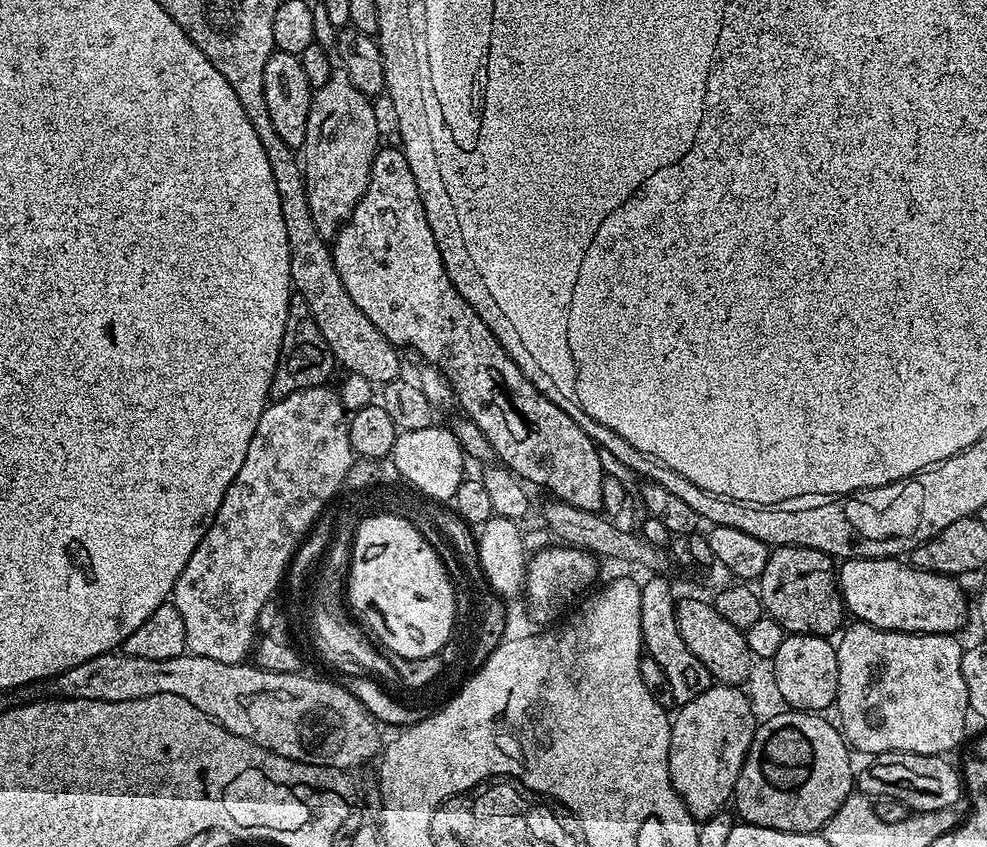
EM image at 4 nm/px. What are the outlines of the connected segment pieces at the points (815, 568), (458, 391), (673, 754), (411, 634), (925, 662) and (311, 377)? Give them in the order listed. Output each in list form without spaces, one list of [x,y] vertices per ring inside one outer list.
[[[773,547],[768,554],[766,570],[760,575],[758,591],[765,613],[777,620],[785,633],[832,638],[845,623],[846,609],[844,597],[840,595],[838,568],[833,557],[822,550]]]
[[[384,146],[377,151],[370,170],[370,179],[366,190],[362,194],[362,198],[356,203],[356,208],[352,212],[348,223],[336,233],[330,247],[332,249],[332,265],[336,267],[338,278],[342,278],[342,286],[346,286],[346,294],[350,294],[350,298],[354,298],[354,306],[358,306],[358,310],[362,310],[362,314],[366,314],[366,318],[370,318],[370,322],[374,322],[374,326],[378,326],[378,330],[391,344],[403,346],[404,343],[408,343],[410,347],[416,348],[417,354],[422,358],[421,361],[427,362],[438,369],[449,380],[449,384],[453,388],[455,403],[458,405],[459,410],[461,408],[476,423],[477,430],[488,439],[489,446],[496,451],[496,456],[500,459],[497,461],[503,467],[529,485],[532,483],[537,484],[540,488],[549,488],[552,491],[551,495],[555,499],[565,500],[570,506],[578,506],[582,510],[590,512],[600,512],[603,509],[602,486],[604,485],[605,474],[599,461],[597,441],[595,439],[591,440],[584,433],[583,426],[576,424],[575,418],[566,409],[559,408],[559,406],[564,406],[561,406],[556,400],[546,398],[546,394],[542,394],[537,390],[534,382],[530,382],[530,378],[526,378],[526,374],[522,374],[520,364],[517,361],[512,361],[511,354],[500,345],[503,344],[501,337],[495,336],[486,326],[486,322],[482,322],[482,318],[470,306],[470,302],[466,302],[466,298],[462,298],[462,294],[458,294],[458,290],[452,285],[450,278],[446,274],[440,251],[434,242],[434,234],[430,230],[428,219],[424,213],[424,203],[420,197],[416,175],[410,170],[404,153],[399,147],[387,148],[387,146]]]
[[[713,683],[698,698],[679,705],[670,734],[670,778],[688,813],[697,822],[715,816],[733,799],[738,774],[744,765],[750,742],[756,733],[758,717],[752,713],[745,689],[731,684]]]
[[[398,516],[364,517],[353,538],[352,562],[346,581],[346,600],[351,611],[360,620],[362,618],[368,623],[367,631],[384,648],[388,647],[393,652],[393,654],[391,653],[393,657],[404,656],[405,661],[437,655],[457,624],[456,596],[458,588],[452,585],[443,558],[432,549],[431,542],[423,534],[421,529]]]
[[[859,622],[850,624],[839,633],[836,644],[838,690],[834,705],[834,712],[840,715],[839,727],[849,745],[857,753],[860,751],[867,754],[913,752],[944,756],[951,748],[959,749],[965,739],[964,727],[968,724],[970,709],[966,678],[962,678],[964,648],[956,641],[957,637],[952,634],[943,636],[925,632],[891,632]]]
[[[291,295],[288,299],[286,330],[283,331],[283,340],[280,343],[279,358],[275,366],[274,378],[271,379],[271,388],[268,397],[271,401],[281,401],[298,390],[321,387],[328,382],[328,378],[335,370],[336,363],[329,350],[328,344],[322,338],[318,324],[310,314],[309,304],[304,296]]]

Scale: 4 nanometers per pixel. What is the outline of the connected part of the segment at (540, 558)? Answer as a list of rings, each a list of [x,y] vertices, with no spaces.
[[[559,547],[544,548],[541,552],[533,551],[528,562],[528,572],[524,576],[522,596],[523,599],[528,599],[529,618],[534,623],[540,624],[536,626],[551,625],[548,624],[551,620],[557,619],[556,621],[559,621],[561,619],[559,616],[572,603],[575,605],[593,587],[591,584],[596,580],[597,557],[593,556],[591,552],[585,552],[582,548]]]

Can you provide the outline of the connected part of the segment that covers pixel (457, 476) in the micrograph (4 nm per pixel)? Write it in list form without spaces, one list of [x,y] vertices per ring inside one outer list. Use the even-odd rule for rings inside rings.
[[[433,426],[426,430],[400,432],[392,447],[390,461],[397,477],[401,476],[406,483],[413,484],[421,492],[421,497],[431,501],[451,501],[458,486],[466,479],[464,448],[459,438],[448,428]]]

